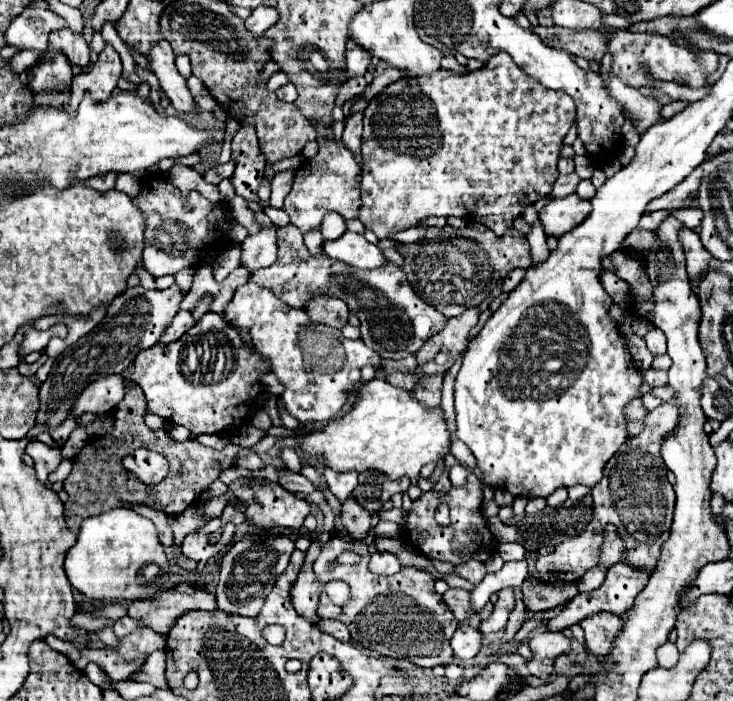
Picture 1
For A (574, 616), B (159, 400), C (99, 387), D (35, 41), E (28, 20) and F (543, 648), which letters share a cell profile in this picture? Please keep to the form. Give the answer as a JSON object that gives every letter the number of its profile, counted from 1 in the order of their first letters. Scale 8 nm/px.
{"A":1,"B":2,"C":3,"D":4,"E":4,"F":5}

